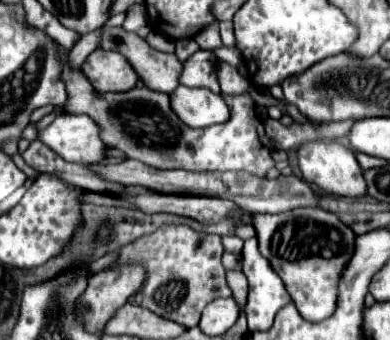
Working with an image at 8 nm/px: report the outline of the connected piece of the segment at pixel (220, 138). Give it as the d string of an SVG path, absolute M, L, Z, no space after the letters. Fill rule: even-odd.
M59 49L65 61L63 81L67 85L67 103L65 113L85 113L95 123L101 125L101 137L107 145L115 145L129 159L137 159L149 167L157 169L189 169L189 171L247 171L257 177L275 165L271 159L271 141L265 135L263 123L257 117L255 101L249 91L239 97L223 93L223 99L229 107L229 121L221 125L211 125L205 129L191 129L175 117L169 95L151 91L147 87L135 87L125 93L97 93L87 77L81 71L71 71L67 63L69 51Z

